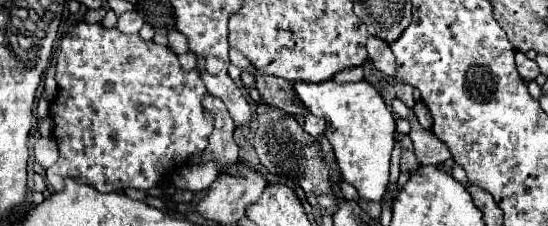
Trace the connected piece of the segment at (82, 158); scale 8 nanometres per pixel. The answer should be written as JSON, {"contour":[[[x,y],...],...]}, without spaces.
{"contour":[[[79,22],[75,26],[69,28],[69,34],[61,40],[61,50],[59,50],[59,58],[57,58],[57,98],[51,102],[51,116],[53,116],[53,122],[55,122],[55,130],[53,130],[53,136],[57,140],[57,148],[59,148],[59,160],[55,162],[53,168],[47,170],[47,182],[55,188],[55,190],[61,190],[63,188],[63,180],[69,176],[73,178],[75,182],[85,182],[87,186],[93,186],[97,188],[99,192],[123,192],[123,188],[137,188],[137,190],[149,190],[153,186],[159,184],[163,172],[167,172],[169,168],[173,166],[181,166],[189,156],[195,156],[195,154],[201,154],[205,148],[207,148],[207,138],[213,130],[213,116],[211,114],[205,114],[205,110],[201,108],[201,102],[203,102],[203,96],[207,94],[207,88],[199,76],[197,70],[191,70],[191,72],[185,72],[181,66],[179,66],[179,60],[177,60],[177,54],[171,52],[169,48],[165,46],[157,46],[153,40],[141,40],[139,34],[121,34],[119,30],[111,28],[111,30],[105,30],[101,24],[85,24],[85,22]]]}

